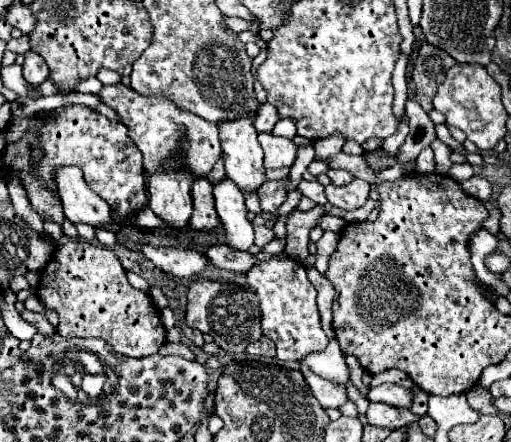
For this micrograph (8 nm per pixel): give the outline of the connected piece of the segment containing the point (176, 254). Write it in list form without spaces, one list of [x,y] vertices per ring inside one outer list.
[[[145,246],[141,252],[161,270],[177,276],[177,278],[195,278],[207,266],[209,260],[205,254],[191,248],[153,248]]]

